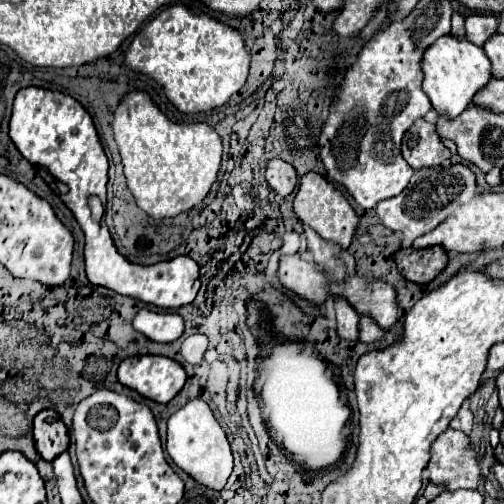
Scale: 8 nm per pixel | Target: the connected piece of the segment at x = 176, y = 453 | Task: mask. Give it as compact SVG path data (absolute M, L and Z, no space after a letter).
M200 398L190 400L184 408L180 408L178 412L174 412L170 416L166 450L168 450L170 458L176 462L176 466L180 466L196 482L200 482L208 488L222 490L232 472L230 442L224 434L224 430L220 428L220 424L216 422L210 406Z

